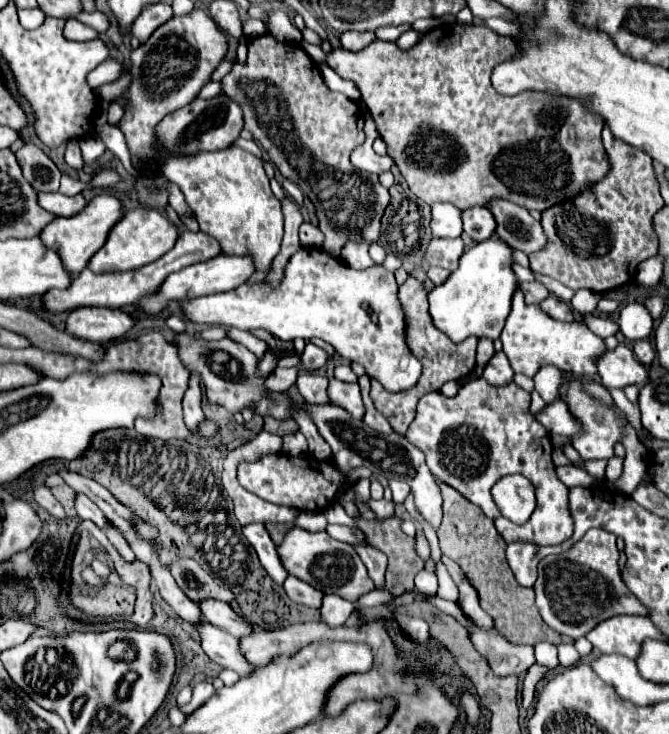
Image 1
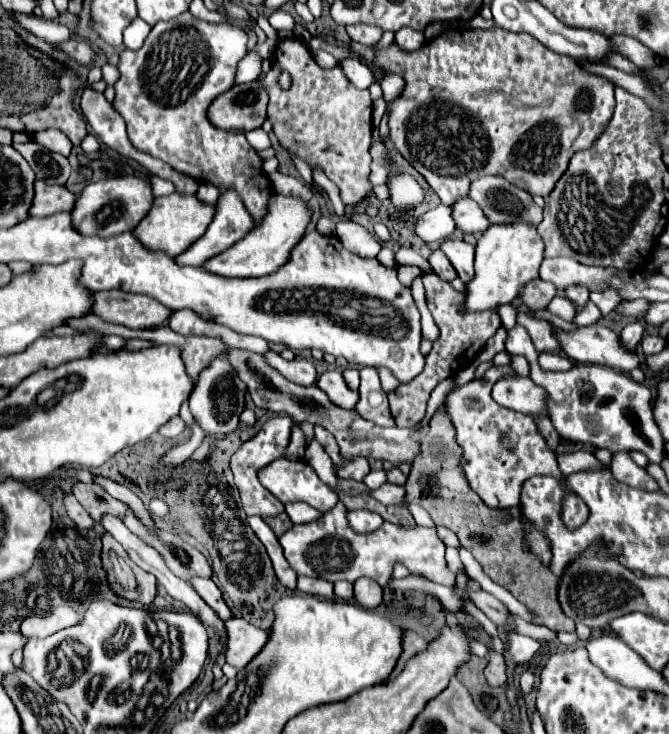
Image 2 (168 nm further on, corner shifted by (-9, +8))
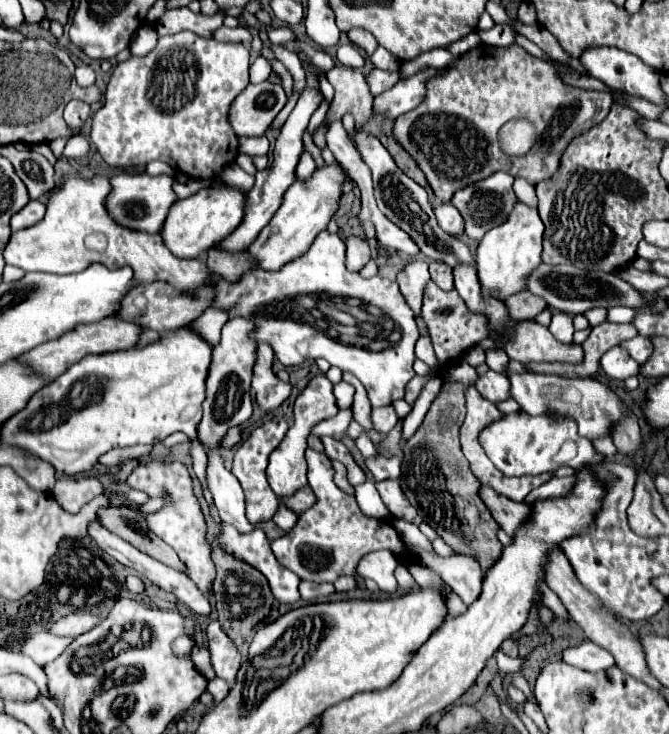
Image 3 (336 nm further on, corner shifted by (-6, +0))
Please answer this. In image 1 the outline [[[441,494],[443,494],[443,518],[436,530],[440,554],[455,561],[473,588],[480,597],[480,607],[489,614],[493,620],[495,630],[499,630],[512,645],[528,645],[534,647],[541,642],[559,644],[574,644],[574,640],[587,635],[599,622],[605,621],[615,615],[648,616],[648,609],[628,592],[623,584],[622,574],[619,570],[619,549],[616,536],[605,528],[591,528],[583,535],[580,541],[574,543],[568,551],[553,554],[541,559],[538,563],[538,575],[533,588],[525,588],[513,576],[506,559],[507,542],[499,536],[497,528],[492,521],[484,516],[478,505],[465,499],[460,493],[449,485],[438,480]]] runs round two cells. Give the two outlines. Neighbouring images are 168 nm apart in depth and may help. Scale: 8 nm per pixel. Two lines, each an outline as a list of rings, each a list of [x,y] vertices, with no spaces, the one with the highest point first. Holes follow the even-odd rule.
[[[438,480],[443,494],[443,518],[436,530],[440,554],[455,561],[480,597],[480,607],[493,620],[495,630],[499,630],[512,645],[528,645],[534,647],[541,642],[574,644],[574,640],[550,629],[543,621],[536,606],[533,588],[525,588],[513,576],[506,559],[507,542],[499,536],[492,521],[484,516],[478,505],[465,499],[449,485]]]
[[[591,528],[568,551],[546,556],[539,561],[538,575],[533,584],[533,590],[537,610],[550,629],[577,640],[587,635],[599,622],[615,617],[615,615],[648,616],[648,609],[644,608],[623,584],[619,563],[617,563],[620,558],[619,549],[615,541],[616,536],[606,531],[605,528]]]

